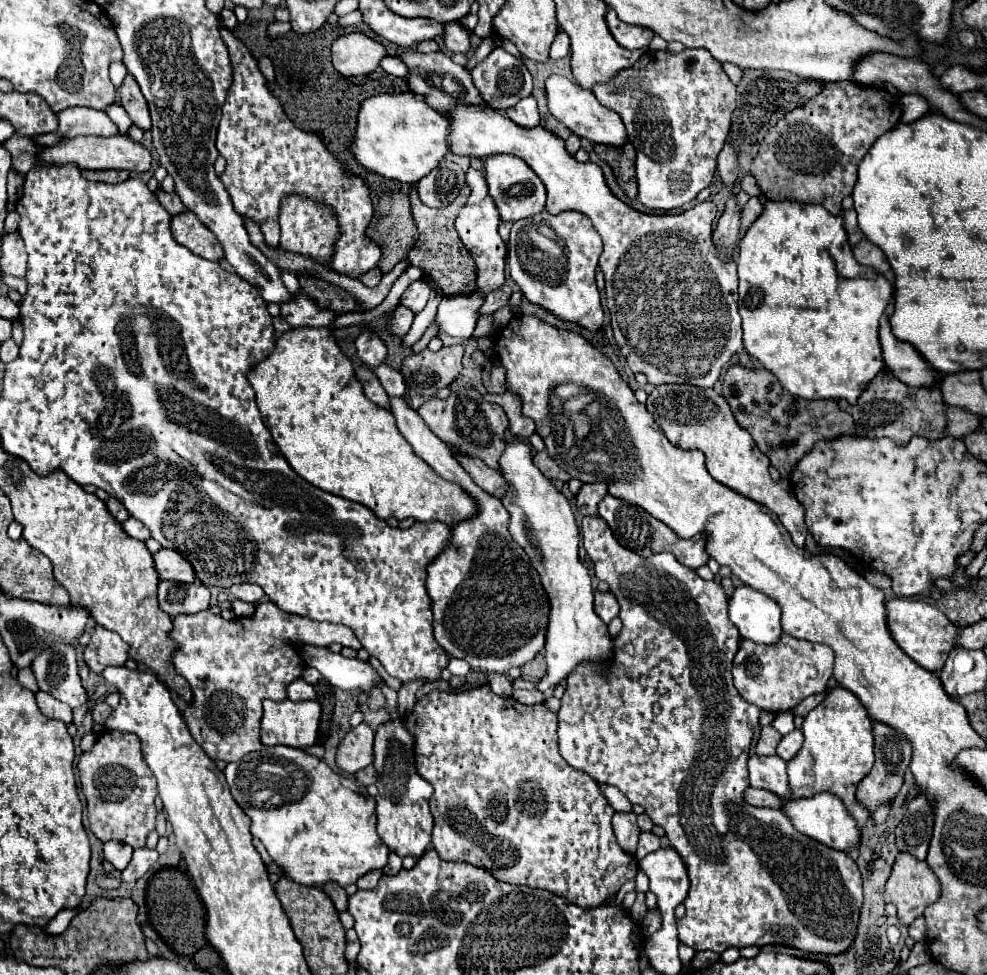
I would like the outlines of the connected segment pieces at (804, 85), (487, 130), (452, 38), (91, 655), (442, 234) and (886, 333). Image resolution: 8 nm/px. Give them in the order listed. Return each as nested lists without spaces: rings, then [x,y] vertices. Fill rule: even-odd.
[[[799,81],[795,87],[795,95],[799,97],[801,103],[807,103],[807,99],[813,99],[815,95],[819,95],[819,87],[823,87],[823,83],[819,81]]]
[[[453,107],[451,109],[451,131],[449,143],[455,155],[515,155],[523,159],[547,187],[547,211],[553,215],[561,211],[581,211],[585,213],[597,233],[601,235],[603,251],[598,267],[605,275],[607,307],[611,311],[611,327],[615,333],[617,347],[625,357],[633,373],[645,373],[647,381],[653,385],[661,383],[691,383],[697,387],[713,387],[721,375],[721,369],[733,354],[739,356],[739,363],[745,367],[761,367],[745,351],[741,351],[741,319],[739,319],[739,293],[737,293],[737,269],[735,263],[721,263],[711,241],[715,205],[703,201],[679,215],[649,215],[635,211],[617,199],[605,183],[603,171],[593,161],[577,161],[565,147],[565,141],[549,131],[547,127],[519,127],[505,113],[479,109],[479,107]]]
[[[449,23],[449,29],[445,33],[445,45],[447,49],[451,49],[453,53],[473,53],[469,35],[465,35],[465,29],[461,29],[457,23]]]
[[[95,625],[91,633],[91,641],[85,647],[85,661],[89,669],[95,673],[101,673],[109,665],[115,665],[115,667],[125,665],[127,659],[129,659],[127,643],[113,631],[107,631],[105,627]]]
[[[465,185],[461,189],[459,197],[449,207],[431,209],[431,207],[421,203],[415,189],[411,191],[411,213],[413,213],[413,219],[415,219],[417,229],[419,229],[419,239],[417,239],[415,247],[409,251],[409,263],[421,267],[425,277],[435,279],[439,283],[443,295],[471,295],[477,291],[473,257],[453,227],[453,223],[459,215],[459,209],[463,207],[463,203],[467,203],[467,197],[469,197],[469,187]]]
[[[885,315],[881,319],[879,339],[881,339],[885,367],[891,369],[895,375],[899,375],[899,381],[909,383],[913,387],[935,387],[935,389],[941,387],[943,373],[931,367],[929,361],[911,343],[899,341],[891,333],[891,327]]]

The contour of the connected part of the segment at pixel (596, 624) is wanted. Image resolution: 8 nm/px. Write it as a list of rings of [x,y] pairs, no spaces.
[[[513,439],[507,443],[499,459],[503,477],[509,483],[503,505],[511,513],[509,533],[531,557],[533,567],[541,575],[543,587],[551,601],[545,659],[547,675],[536,685],[545,693],[565,679],[581,661],[607,661],[611,655],[611,637],[605,623],[593,611],[593,589],[589,571],[579,561],[579,527],[575,523],[569,501],[555,489],[555,485],[541,475],[531,461],[529,443]]]

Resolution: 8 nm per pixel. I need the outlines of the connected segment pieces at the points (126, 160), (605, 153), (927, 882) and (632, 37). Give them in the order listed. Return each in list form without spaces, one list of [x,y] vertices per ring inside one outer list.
[[[113,135],[113,137],[77,137],[77,139],[63,139],[55,147],[45,147],[39,155],[39,161],[45,163],[77,163],[81,169],[127,169],[127,171],[149,171],[151,167],[151,153],[141,143],[135,143],[127,135]]]
[[[595,145],[595,151],[603,161],[607,161],[617,177],[617,183],[625,189],[629,197],[637,197],[637,179],[635,179],[635,149],[625,145],[625,149],[613,149],[607,145]]]
[[[899,853],[891,871],[891,877],[885,885],[885,903],[893,903],[897,907],[897,917],[903,925],[911,925],[917,917],[923,915],[925,907],[935,903],[941,895],[941,887],[933,871],[925,861],[917,861],[909,853]]]
[[[613,9],[607,11],[605,15],[607,19],[607,25],[609,25],[609,31],[611,35],[615,37],[615,41],[625,47],[625,49],[641,49],[641,47],[647,47],[653,39],[653,31],[651,29],[645,29],[645,27],[639,27],[639,25],[627,25],[623,23]]]

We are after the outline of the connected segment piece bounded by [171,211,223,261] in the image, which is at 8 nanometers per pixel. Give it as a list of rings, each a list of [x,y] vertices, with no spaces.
[[[183,211],[179,217],[171,217],[171,233],[177,243],[185,245],[189,251],[203,259],[219,261],[223,257],[223,249],[215,235],[203,227],[203,223],[199,223],[197,215],[191,211]]]

